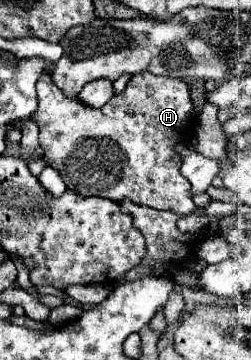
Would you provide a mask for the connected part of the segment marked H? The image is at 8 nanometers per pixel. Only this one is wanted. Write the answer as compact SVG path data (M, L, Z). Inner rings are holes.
M151 73L135 75L121 95L111 97L103 109L87 109L79 105L79 99L67 99L53 85L51 75L43 75L37 83L39 107L29 117L39 123L39 145L47 165L57 169L67 187L83 197L107 197L113 201L131 199L137 205L147 205L161 211L173 211L179 215L189 215L197 211L187 187L187 179L181 175L181 157L177 153L177 143L187 141L187 129L191 125L193 101L189 95L189 85L183 79L155 77Z

